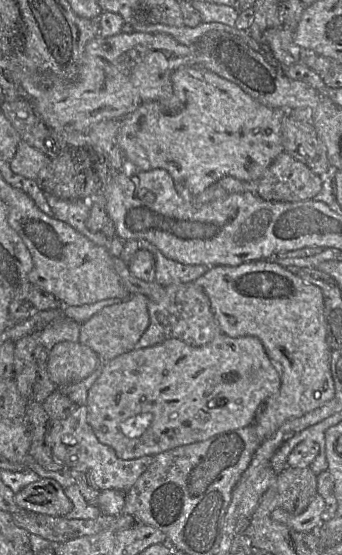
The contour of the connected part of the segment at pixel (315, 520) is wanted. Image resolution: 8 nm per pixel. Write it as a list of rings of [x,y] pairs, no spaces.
[[[316,494],[307,508],[299,515],[293,515],[284,509],[276,508],[271,513],[272,520],[287,525],[297,532],[314,531],[321,524],[321,514],[325,509],[323,497]]]

